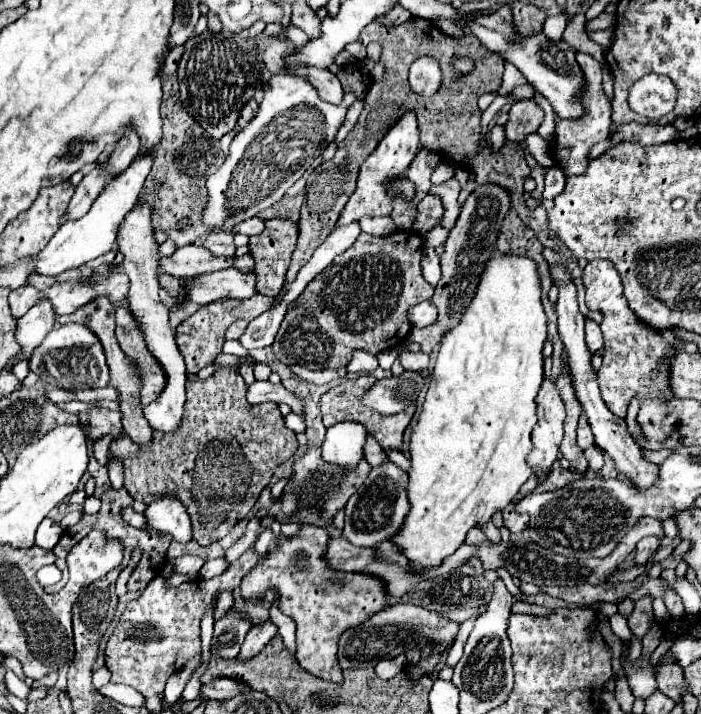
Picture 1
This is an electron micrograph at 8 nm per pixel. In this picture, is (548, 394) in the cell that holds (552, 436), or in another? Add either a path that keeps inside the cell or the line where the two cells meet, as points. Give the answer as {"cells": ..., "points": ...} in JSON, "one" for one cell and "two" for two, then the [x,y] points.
{"cells":"one","points":[[551,426]]}

